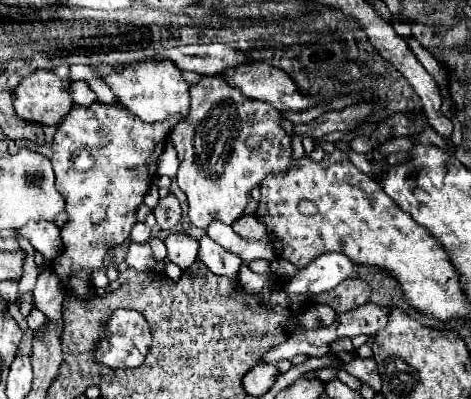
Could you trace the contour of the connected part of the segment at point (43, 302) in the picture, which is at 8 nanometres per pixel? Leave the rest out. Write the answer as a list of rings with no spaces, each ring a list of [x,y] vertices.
[[[51,268],[41,270],[37,284],[33,288],[33,298],[35,298],[35,308],[39,308],[49,322],[57,326],[57,332],[61,334],[63,330],[63,316],[61,316],[61,304],[65,298],[63,288],[59,286],[59,280],[51,274]]]

